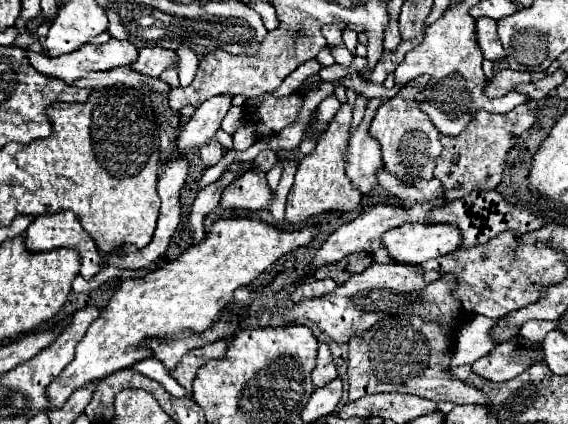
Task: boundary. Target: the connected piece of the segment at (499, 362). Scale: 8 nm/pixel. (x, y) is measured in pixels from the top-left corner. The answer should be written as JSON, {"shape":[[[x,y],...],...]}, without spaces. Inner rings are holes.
{"shape":[[[514,336],[496,346],[488,355],[476,360],[472,369],[475,374],[493,382],[506,382],[522,374],[530,364],[542,360],[542,346],[522,336]]]}

